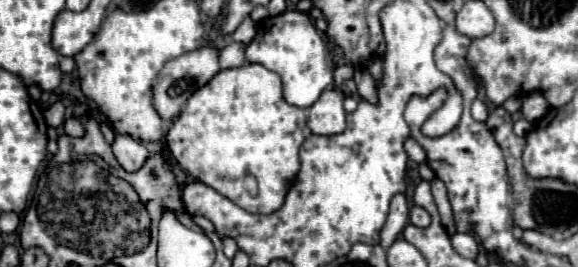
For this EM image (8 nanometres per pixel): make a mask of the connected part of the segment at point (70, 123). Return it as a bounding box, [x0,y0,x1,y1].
[64,119,84,137]

